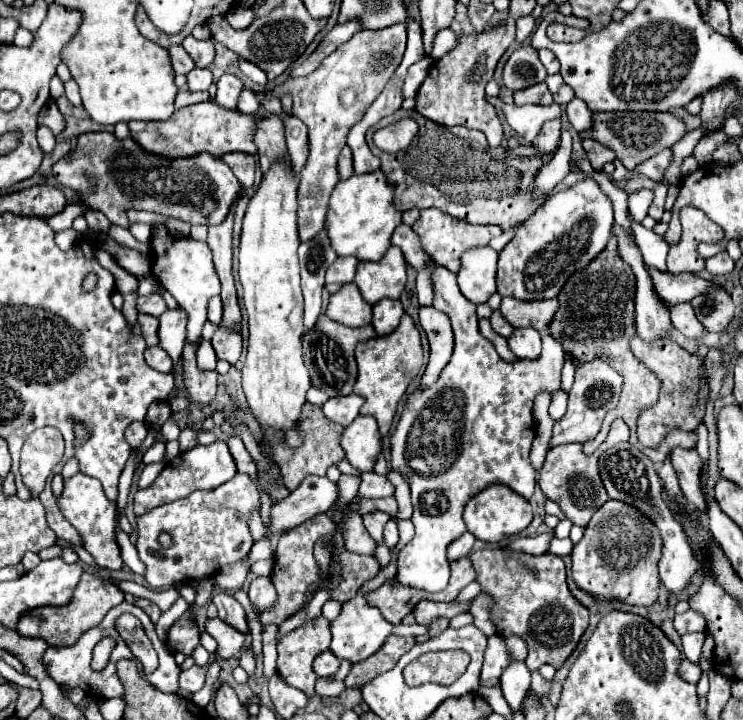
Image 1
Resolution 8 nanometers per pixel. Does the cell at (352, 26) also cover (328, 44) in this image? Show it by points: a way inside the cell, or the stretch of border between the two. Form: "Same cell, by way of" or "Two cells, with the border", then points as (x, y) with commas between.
Same cell, by way of (338, 35)

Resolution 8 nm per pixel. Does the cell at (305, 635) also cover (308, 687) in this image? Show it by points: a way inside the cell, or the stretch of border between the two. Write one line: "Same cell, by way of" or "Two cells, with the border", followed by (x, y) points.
Same cell, by way of (305, 665), (303, 686)

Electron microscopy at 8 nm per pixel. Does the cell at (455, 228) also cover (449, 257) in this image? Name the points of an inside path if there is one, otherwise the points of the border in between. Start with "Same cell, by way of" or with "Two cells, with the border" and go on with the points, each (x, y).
Same cell, by way of (448, 256)

